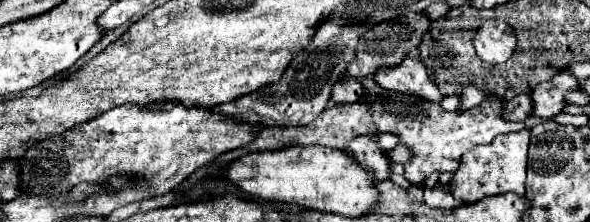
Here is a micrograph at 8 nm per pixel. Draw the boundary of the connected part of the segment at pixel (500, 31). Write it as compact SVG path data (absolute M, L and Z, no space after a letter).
M486 19L474 35L474 49L486 63L504 63L514 53L514 47L516 33L500 19Z

